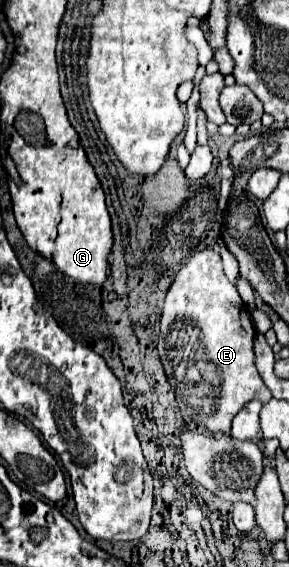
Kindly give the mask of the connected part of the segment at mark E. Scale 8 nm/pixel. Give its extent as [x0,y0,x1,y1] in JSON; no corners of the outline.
[157,248,271,436]

